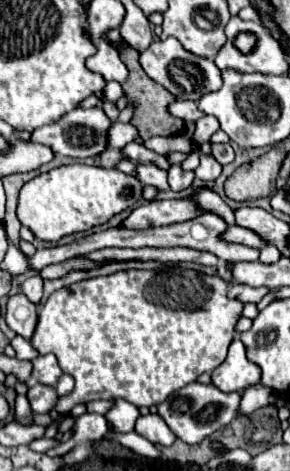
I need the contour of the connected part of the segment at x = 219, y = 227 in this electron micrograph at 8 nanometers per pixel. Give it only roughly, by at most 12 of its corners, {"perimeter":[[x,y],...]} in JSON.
{"perimeter":[[214,213],[142,231],[106,229],[28,263],[46,265],[104,247],[192,247],[224,261],[256,261],[256,249],[222,239]]}

